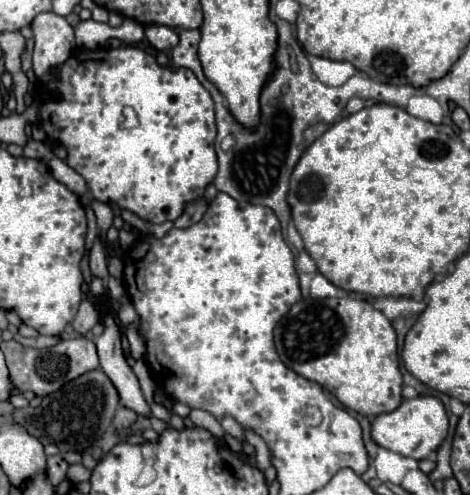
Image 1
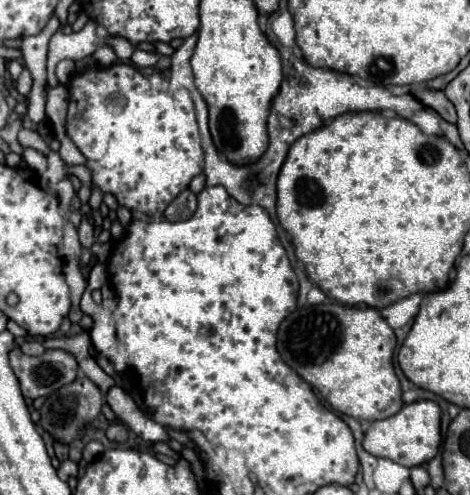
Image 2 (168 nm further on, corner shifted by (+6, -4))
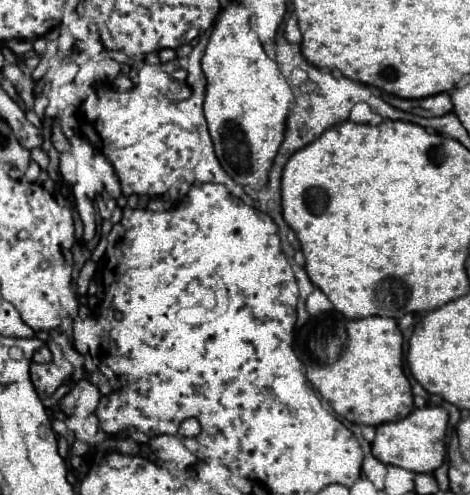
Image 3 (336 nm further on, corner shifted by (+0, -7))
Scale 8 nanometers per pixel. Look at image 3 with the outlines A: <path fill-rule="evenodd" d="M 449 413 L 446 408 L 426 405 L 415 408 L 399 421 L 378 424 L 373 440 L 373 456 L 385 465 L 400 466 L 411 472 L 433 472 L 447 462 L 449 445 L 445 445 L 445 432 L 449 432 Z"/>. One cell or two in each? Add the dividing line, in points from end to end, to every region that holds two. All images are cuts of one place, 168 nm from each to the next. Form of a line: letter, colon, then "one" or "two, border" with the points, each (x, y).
A: one

